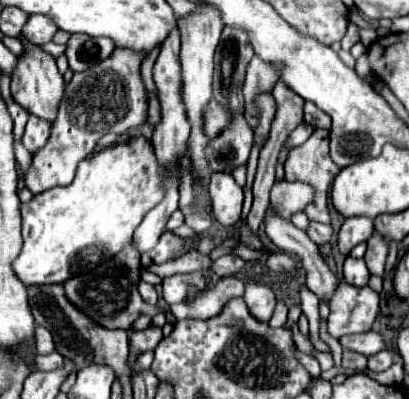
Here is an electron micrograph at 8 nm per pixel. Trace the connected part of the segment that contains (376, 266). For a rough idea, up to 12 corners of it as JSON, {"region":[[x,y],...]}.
{"region":[[381,234],[367,240],[363,256],[375,276],[383,276],[387,240]]}

